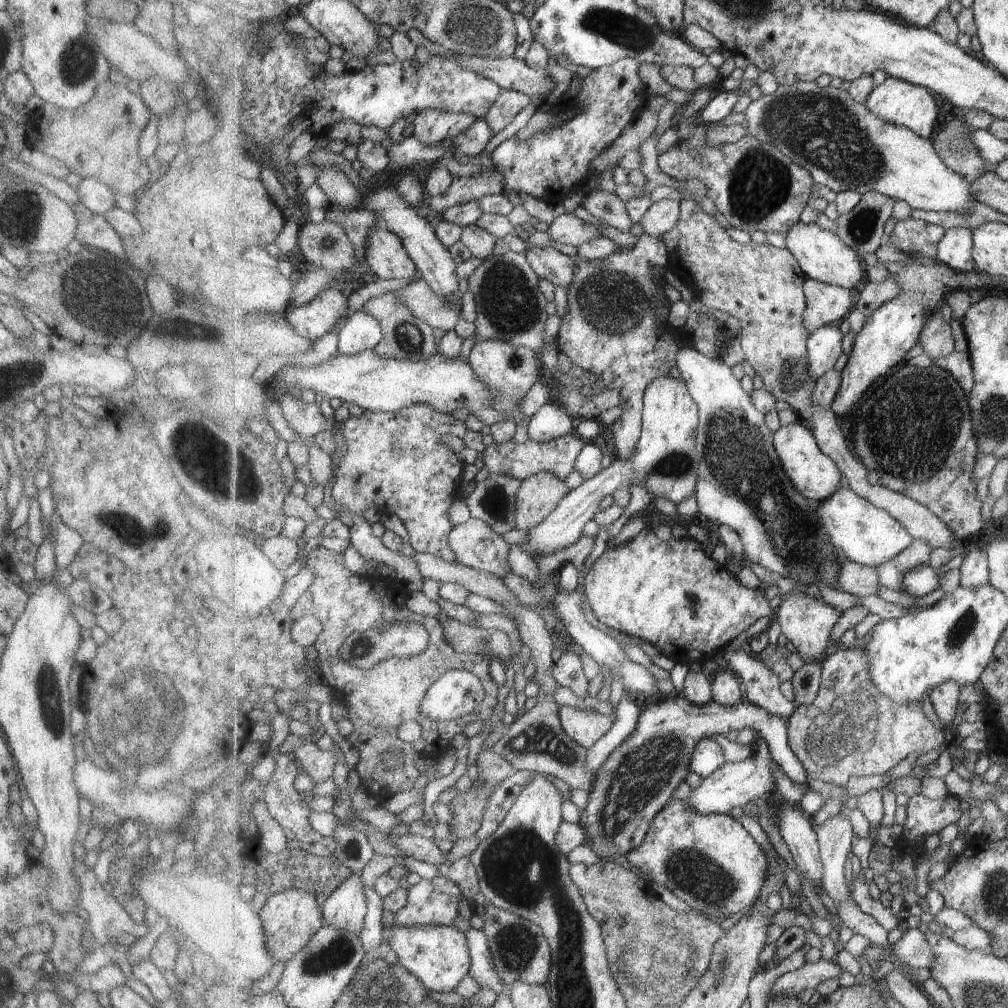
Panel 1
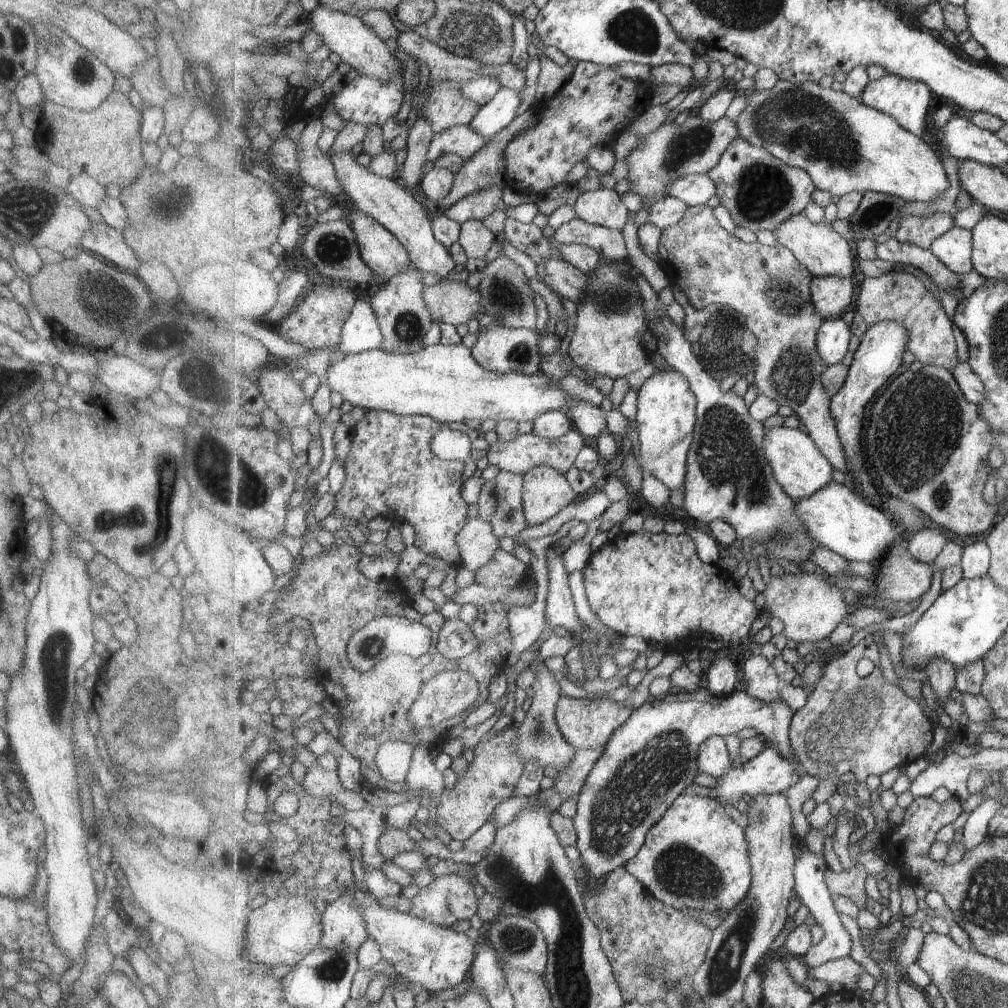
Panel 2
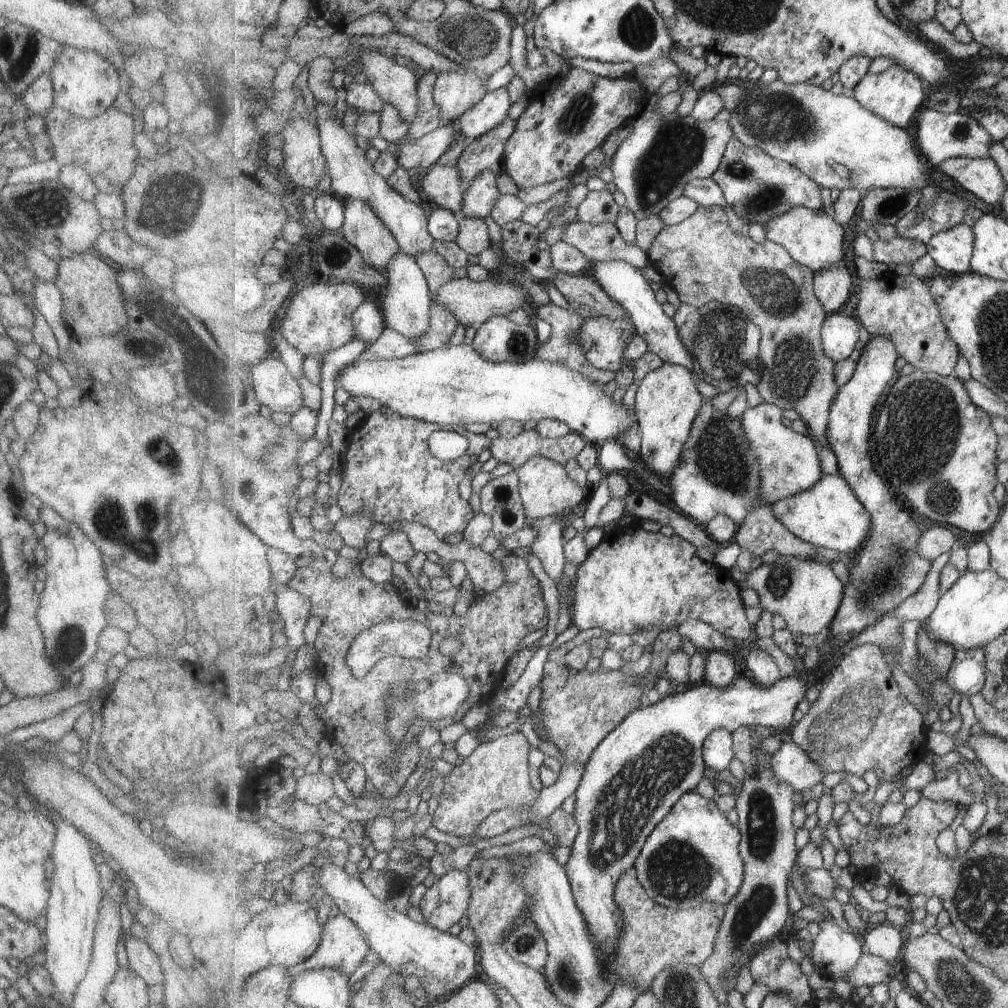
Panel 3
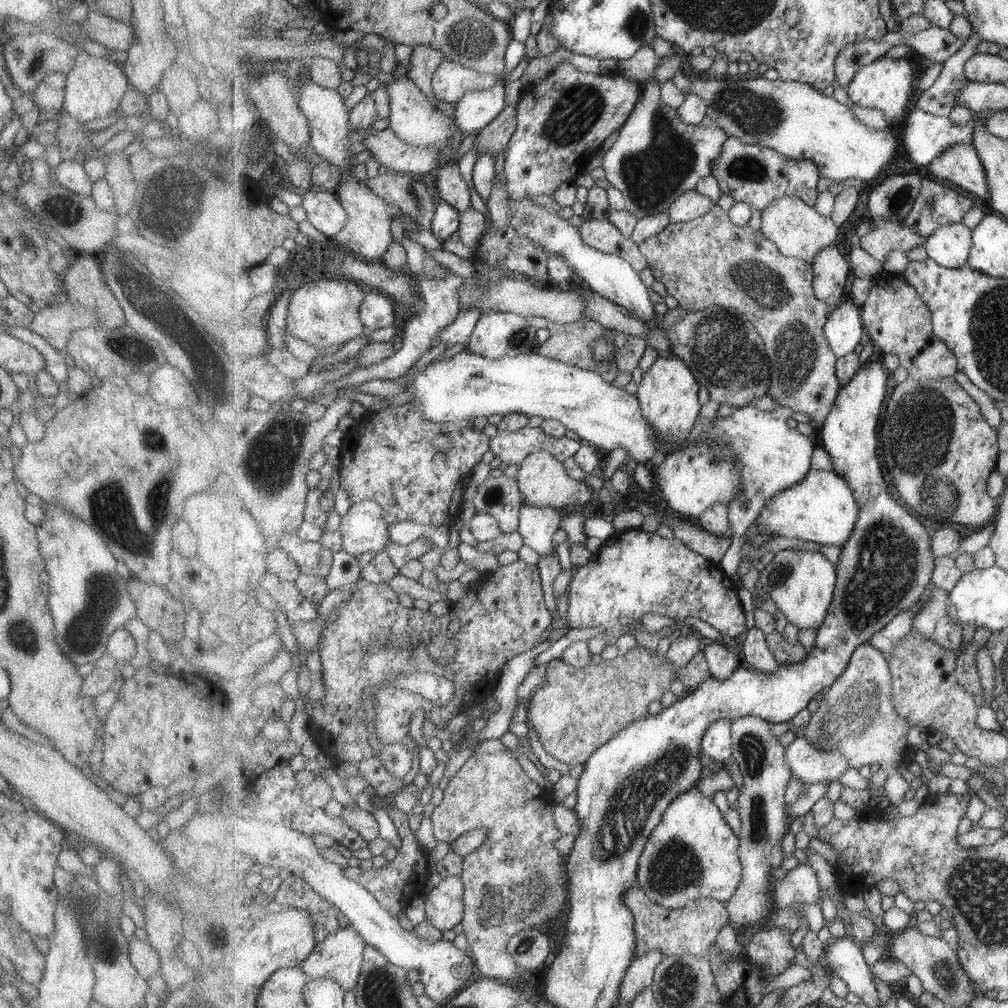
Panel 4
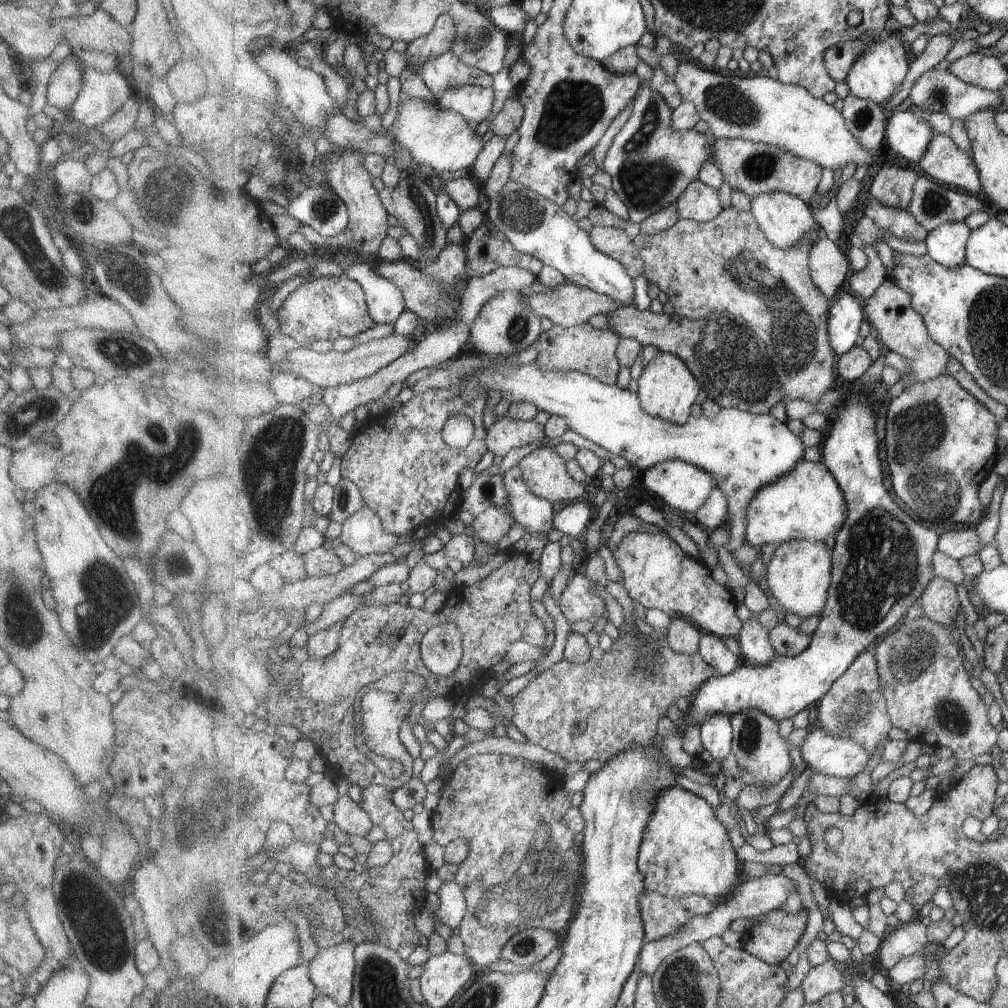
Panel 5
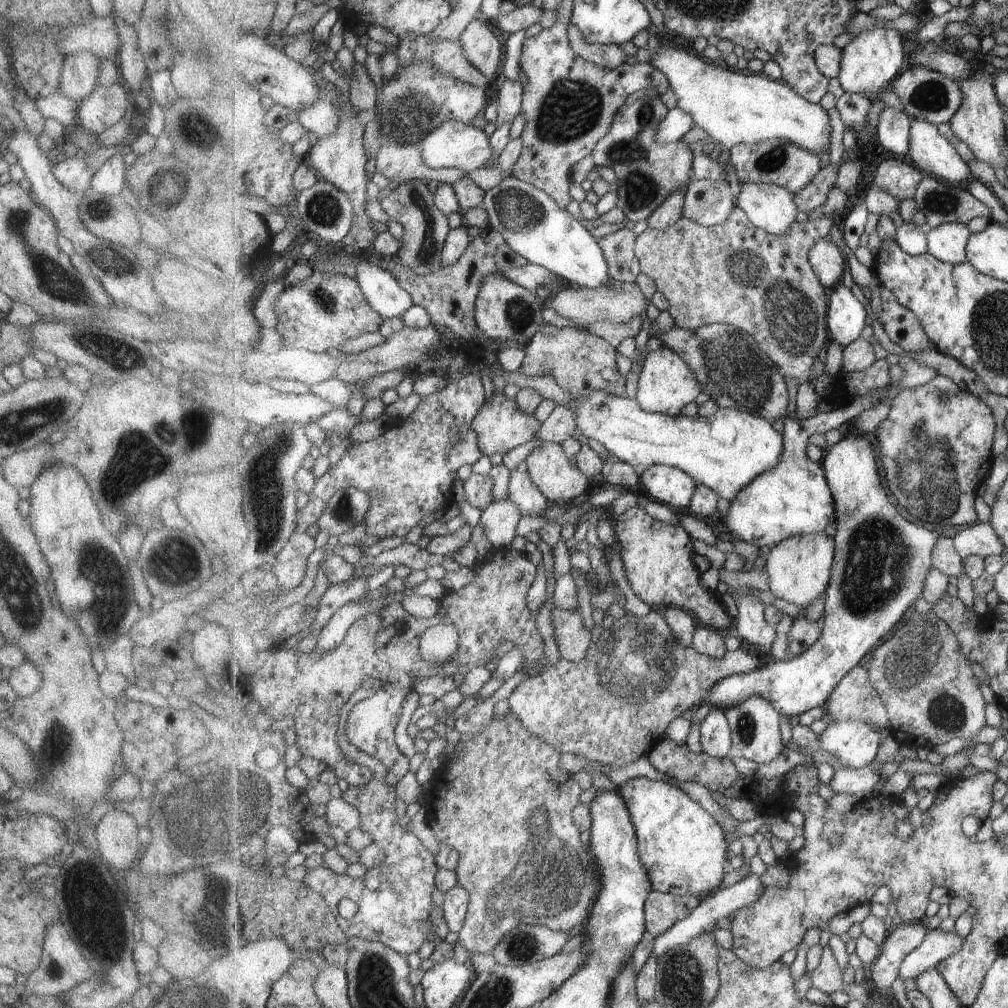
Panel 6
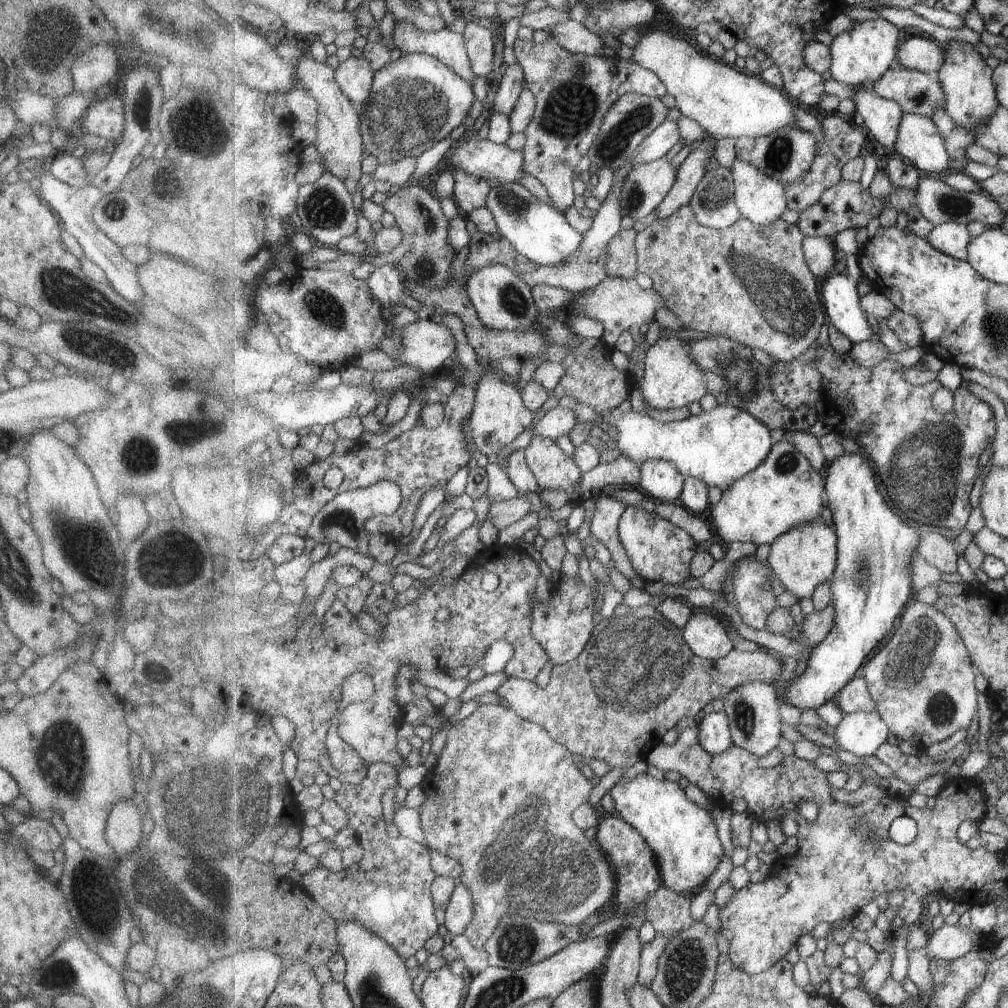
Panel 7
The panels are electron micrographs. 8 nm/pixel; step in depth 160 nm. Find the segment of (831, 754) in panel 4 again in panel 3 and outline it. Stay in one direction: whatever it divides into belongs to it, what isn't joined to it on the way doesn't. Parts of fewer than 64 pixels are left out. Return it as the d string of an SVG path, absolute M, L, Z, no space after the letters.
M792 741L785 742L780 750L772 754L771 766L779 780L787 782L798 792L813 788L819 783L825 784L824 779L829 775L823 772L815 760L810 760L801 746Z

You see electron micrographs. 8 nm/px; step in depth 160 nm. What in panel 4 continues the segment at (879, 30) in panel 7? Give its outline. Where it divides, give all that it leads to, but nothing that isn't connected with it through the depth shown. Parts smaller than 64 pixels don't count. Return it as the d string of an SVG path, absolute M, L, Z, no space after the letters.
M878 58L875 62L861 68L846 88L849 102L859 106L882 110L891 124L899 124L907 118L915 100L915 71L909 58Z

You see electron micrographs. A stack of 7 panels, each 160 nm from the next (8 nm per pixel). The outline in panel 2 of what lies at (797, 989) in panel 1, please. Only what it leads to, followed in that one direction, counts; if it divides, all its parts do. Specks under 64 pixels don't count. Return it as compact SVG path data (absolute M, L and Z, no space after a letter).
M843 958L825 962L817 968L807 969L809 975L819 981L824 981L828 985L839 984L843 989L857 990L861 974L865 974L865 968L853 960L853 958Z

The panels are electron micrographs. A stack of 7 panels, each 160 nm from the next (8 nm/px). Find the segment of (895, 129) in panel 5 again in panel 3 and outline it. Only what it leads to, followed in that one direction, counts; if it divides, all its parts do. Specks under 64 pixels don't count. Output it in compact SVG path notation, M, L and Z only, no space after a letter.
M925 108L919 114L916 142L922 157L927 160L931 167L938 168L943 162L951 158L991 158L991 146L995 144L995 138L982 124L979 124L979 121L977 122L971 116L965 116L961 112L943 114Z

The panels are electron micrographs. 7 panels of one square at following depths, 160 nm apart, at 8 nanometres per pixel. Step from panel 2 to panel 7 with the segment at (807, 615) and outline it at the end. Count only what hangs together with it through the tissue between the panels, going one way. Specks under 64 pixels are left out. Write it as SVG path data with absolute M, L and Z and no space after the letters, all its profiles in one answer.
M822 517L794 526L777 538L770 548L767 560L773 567L776 577L797 598L812 598L819 584L833 578L838 565L838 535Z

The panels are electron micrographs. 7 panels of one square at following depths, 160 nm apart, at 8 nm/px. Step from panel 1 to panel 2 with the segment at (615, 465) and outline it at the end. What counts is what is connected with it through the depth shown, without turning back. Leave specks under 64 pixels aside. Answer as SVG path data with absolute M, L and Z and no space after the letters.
M677 370L657 372L638 390L637 433L641 442L639 462L642 470L651 472L671 491L683 490L689 464L687 454L692 448L697 422L697 396L685 374Z

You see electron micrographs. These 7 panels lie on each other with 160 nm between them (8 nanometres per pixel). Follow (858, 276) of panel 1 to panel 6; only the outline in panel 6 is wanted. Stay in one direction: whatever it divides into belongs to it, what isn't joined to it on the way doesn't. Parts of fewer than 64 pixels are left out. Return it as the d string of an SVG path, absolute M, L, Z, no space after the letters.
M755 182L741 184L741 196L739 196L736 205L745 210L754 226L777 236L787 234L787 230L791 230L791 226L797 222L800 213L797 204L795 204L795 196L787 188L775 184L755 184Z

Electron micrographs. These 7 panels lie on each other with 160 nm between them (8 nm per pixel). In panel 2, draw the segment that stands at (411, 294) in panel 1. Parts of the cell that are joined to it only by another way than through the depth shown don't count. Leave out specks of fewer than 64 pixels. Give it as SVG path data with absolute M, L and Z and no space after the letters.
M439 281L434 286L426 286L423 298L436 325L467 325L473 316L479 318L483 315L481 292L466 282Z

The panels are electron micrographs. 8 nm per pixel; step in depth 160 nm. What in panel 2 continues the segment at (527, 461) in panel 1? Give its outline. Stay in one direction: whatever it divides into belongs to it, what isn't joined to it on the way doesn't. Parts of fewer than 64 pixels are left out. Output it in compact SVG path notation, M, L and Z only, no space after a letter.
M572 429L561 438L545 439L535 433L520 435L516 440L503 441L498 439L489 453L486 455L488 463L499 468L500 471L509 471L519 475L525 475L535 466L553 466L555 470L566 473L571 466L575 465L581 450L585 447L585 438L576 430Z

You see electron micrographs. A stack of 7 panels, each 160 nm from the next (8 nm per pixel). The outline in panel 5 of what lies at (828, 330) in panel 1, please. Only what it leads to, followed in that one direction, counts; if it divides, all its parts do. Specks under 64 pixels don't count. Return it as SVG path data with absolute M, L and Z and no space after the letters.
M845 289L833 300L828 317L830 343L837 356L849 352L861 341L861 324L867 318L864 304Z

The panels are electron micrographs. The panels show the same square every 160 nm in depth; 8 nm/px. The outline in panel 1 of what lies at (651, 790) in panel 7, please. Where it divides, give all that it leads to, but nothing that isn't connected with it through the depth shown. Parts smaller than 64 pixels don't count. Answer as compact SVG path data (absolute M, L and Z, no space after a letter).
M675 799L657 814L654 822L651 822L651 829L647 832L643 845L631 850L624 861L630 868L646 874L652 884L665 886L679 900L691 906L691 909L717 921L753 908L753 904L763 894L763 886L767 882L770 868L763 848L743 828L739 819L735 820L727 814L705 816L695 812L687 801Z

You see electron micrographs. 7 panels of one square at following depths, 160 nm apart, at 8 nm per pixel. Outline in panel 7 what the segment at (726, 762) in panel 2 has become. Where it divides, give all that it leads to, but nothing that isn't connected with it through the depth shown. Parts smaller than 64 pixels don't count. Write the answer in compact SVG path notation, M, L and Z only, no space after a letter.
M724 710L700 717L697 729L699 740L709 754L723 754L734 745L730 718Z

